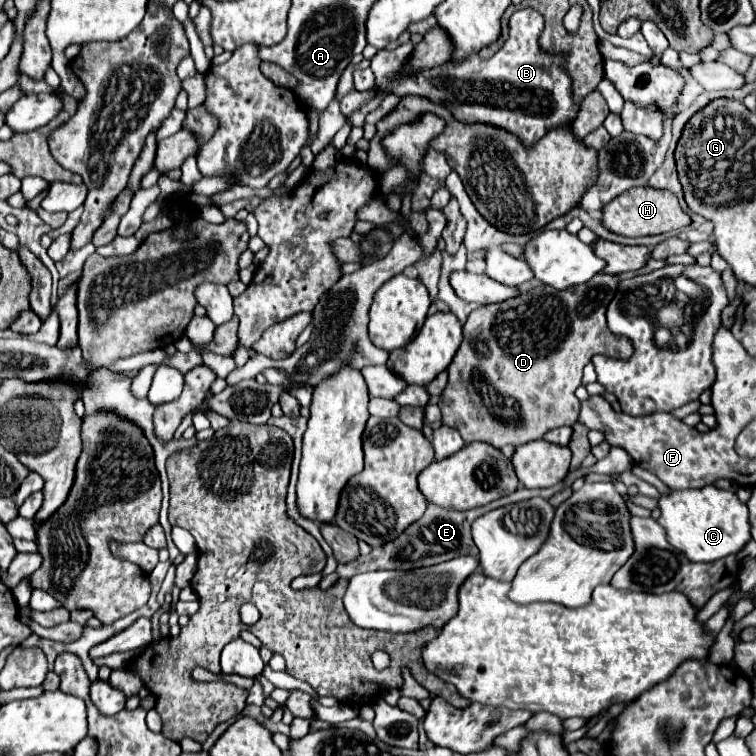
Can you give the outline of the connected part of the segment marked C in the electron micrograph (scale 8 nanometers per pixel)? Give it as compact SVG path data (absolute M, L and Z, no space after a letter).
M718 487L680 489L660 495L662 515L658 523L666 529L666 539L672 547L686 553L690 561L716 561L738 553L750 539L748 507L732 491Z

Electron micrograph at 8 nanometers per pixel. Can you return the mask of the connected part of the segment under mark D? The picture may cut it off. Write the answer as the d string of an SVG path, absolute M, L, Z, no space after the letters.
M598 273L588 283L574 285L572 289L552 289L540 285L528 293L510 297L508 301L478 307L468 315L464 323L464 341L460 351L448 367L448 387L442 391L440 409L442 425L460 431L466 443L486 441L498 449L504 445L522 445L540 439L546 431L562 425L574 425L580 415L580 401L574 391L580 385L582 369L594 355L606 355L616 359L632 357L632 341L610 333L606 325L606 309L616 295L618 275Z

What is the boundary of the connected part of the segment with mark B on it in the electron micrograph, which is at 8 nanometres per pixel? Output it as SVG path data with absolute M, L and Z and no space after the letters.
M520 9L510 17L510 37L490 59L472 55L462 63L448 63L448 67L440 65L420 71L414 77L394 81L390 75L402 69L414 49L414 45L408 41L396 49L380 49L374 55L370 69L376 75L376 85L384 93L416 93L428 97L430 101L444 105L458 121L492 123L516 133L524 145L532 145L550 129L572 123L578 113L578 105L574 105L570 93L572 79L564 71L562 57L544 55L538 47L543 29L542 15L533 9Z

